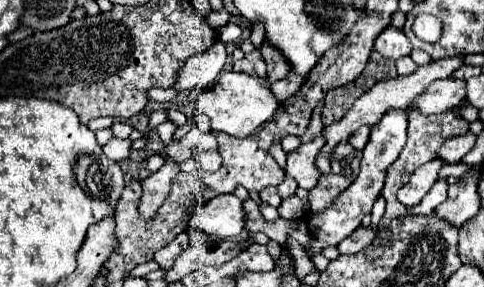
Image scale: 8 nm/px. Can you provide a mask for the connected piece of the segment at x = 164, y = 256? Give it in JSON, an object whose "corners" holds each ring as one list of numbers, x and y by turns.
{"corners":[[182,232,174,242,170,242,166,248,158,250,158,252,154,254,154,260,160,264,160,268,170,270,170,268,174,266,176,258,178,258,178,254,188,246,188,242,190,242,190,234,188,234,188,232]]}

